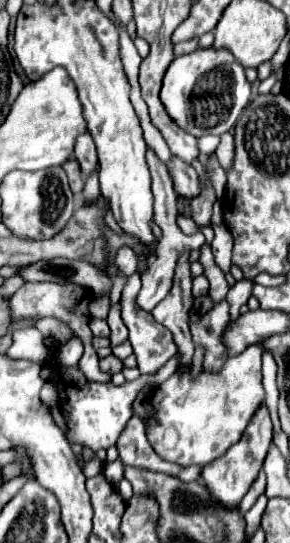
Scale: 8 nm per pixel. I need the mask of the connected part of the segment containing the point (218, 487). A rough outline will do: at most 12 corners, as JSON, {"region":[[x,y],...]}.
{"region":[[262,406],[242,440],[202,468],[210,496],[234,510],[262,470],[272,420]]}

